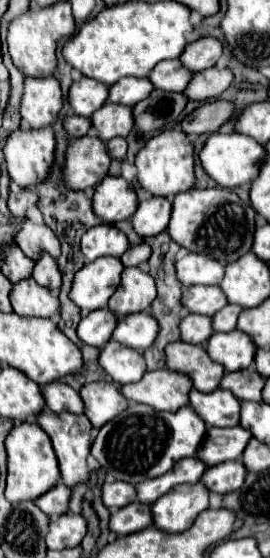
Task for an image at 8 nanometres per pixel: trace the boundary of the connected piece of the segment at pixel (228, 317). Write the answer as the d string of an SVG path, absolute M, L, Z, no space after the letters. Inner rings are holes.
M226 305L222 311L218 311L212 319L214 319L214 331L232 331L236 329L236 321L240 315L242 307L238 305Z

